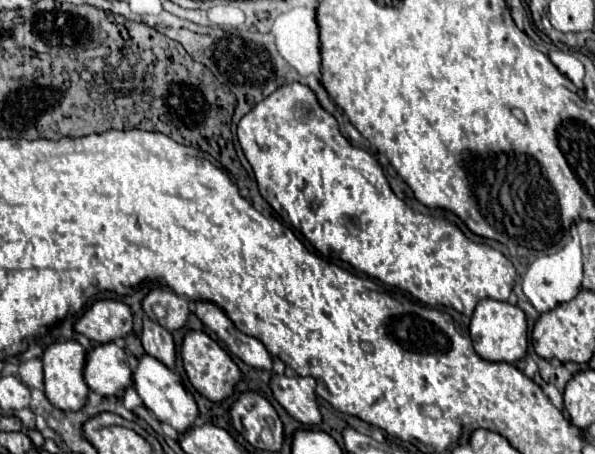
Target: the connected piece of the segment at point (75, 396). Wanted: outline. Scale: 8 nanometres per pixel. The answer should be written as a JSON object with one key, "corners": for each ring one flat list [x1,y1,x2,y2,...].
{"corners":[[76,340,54,342,44,350,44,394,56,408,82,408,88,396,88,386,82,378,84,358,86,348]]}

